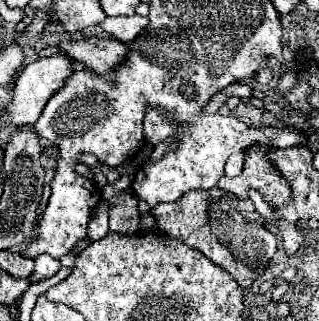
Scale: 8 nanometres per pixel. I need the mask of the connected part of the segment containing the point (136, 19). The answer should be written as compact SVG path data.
M118 16L118 18L106 18L100 26L108 32L114 34L120 42L130 42L130 38L136 38L148 24L150 20L144 16Z

